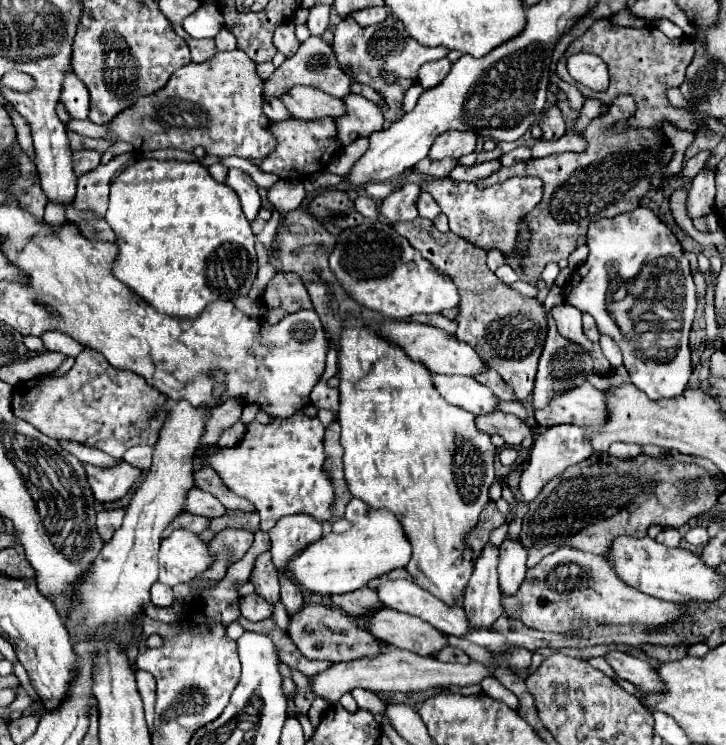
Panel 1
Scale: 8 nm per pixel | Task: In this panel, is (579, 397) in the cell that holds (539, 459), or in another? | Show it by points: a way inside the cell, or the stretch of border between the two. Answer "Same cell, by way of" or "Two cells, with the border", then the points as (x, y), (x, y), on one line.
Two cells, with the border (543, 429), (548, 429), (553, 425), (560, 424), (573, 424), (576, 426), (581, 426), (583, 429)

